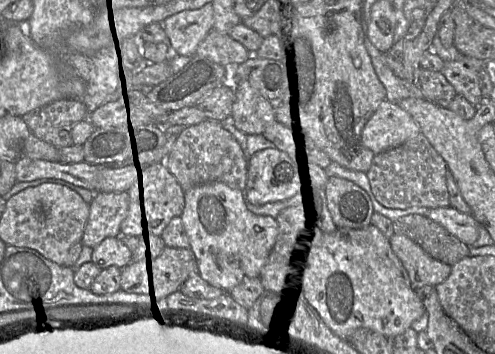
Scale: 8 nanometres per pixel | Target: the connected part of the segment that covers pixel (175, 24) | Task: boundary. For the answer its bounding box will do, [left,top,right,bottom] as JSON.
[162,3,213,58]

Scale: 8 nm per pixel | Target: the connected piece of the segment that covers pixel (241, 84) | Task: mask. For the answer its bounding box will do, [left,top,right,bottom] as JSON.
[231,79,308,142]

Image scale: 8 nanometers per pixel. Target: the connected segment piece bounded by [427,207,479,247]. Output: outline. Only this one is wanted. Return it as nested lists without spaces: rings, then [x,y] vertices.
[[[453,207],[431,209],[427,218],[439,223],[469,247],[479,237],[479,223],[473,215],[462,213]]]

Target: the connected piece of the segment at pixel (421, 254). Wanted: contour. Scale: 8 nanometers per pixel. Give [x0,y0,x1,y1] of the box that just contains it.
[390,234,452,290]

